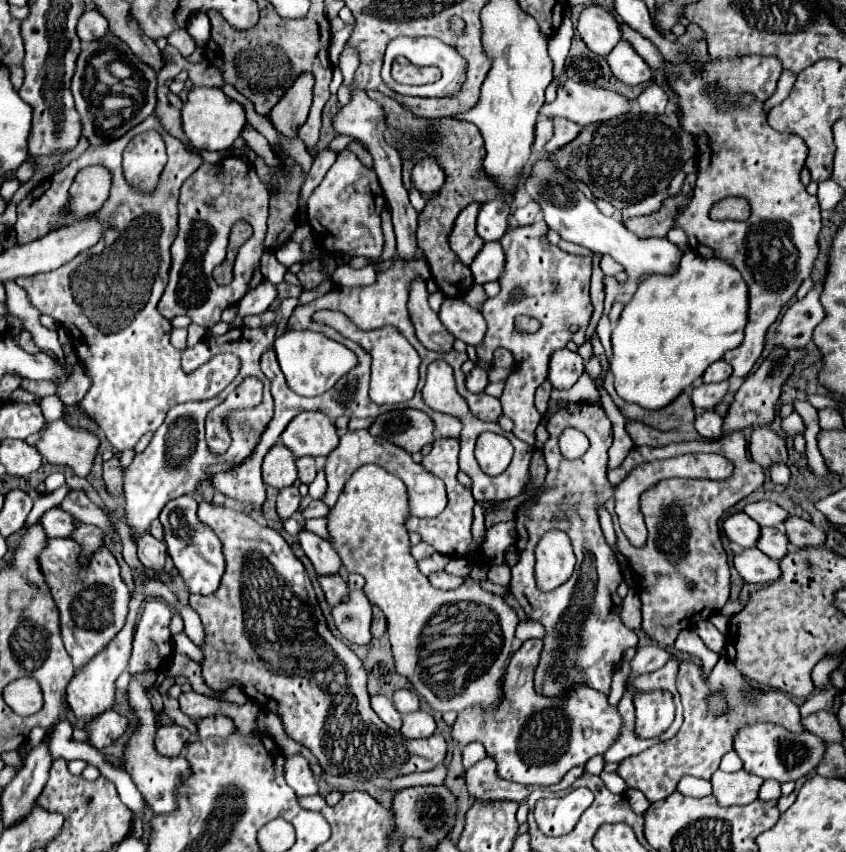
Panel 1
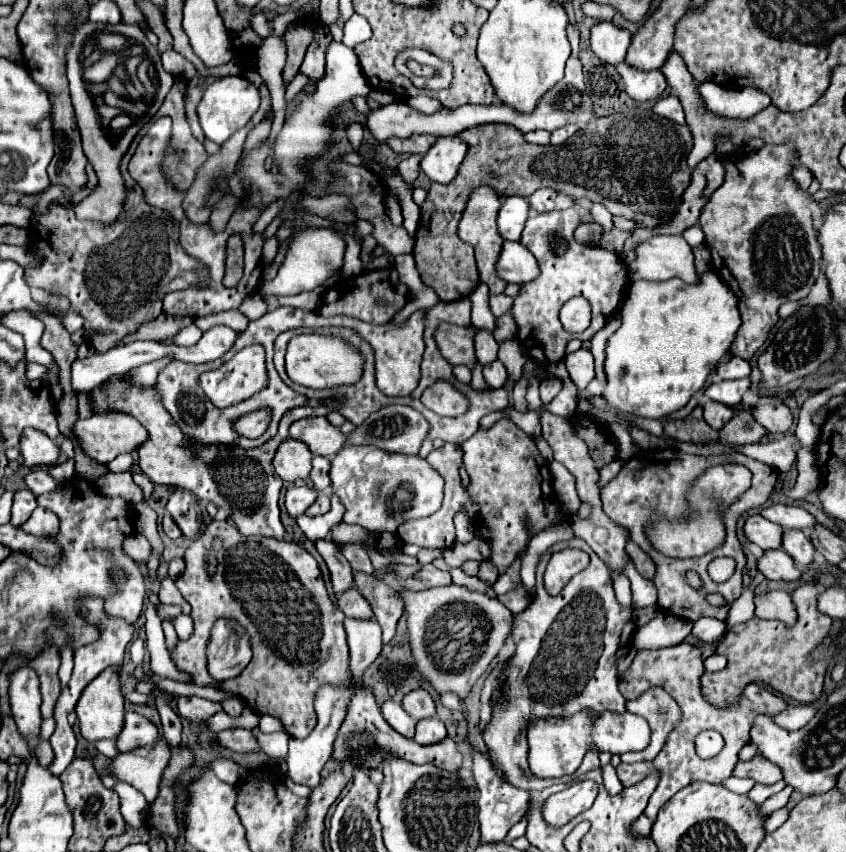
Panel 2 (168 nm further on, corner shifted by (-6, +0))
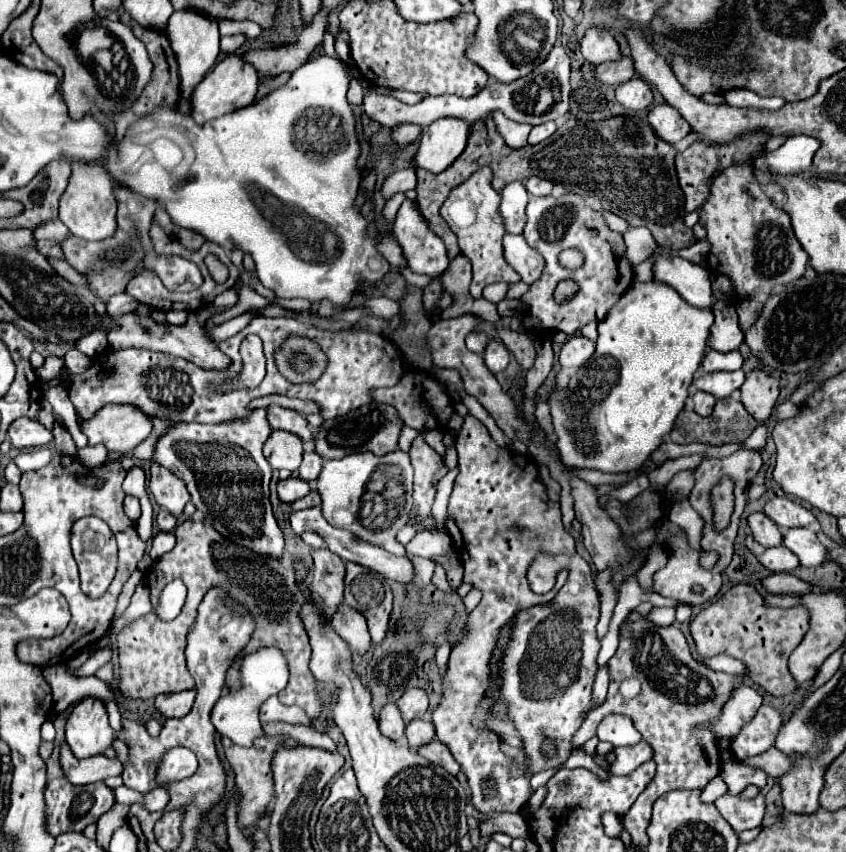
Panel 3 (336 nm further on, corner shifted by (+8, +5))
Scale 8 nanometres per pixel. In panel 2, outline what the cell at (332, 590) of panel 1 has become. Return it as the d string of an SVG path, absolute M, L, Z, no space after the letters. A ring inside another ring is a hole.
M350 587L344 593L338 593L336 597L338 597L338 607L346 617L358 617L358 619L372 617L372 609L368 607L368 601L360 595L356 587Z

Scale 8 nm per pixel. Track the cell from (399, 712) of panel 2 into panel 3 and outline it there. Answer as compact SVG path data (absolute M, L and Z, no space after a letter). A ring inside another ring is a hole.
M390 704L390 706L382 708L382 712L380 712L380 730L390 740L400 740L404 736L406 724L404 724L396 704Z

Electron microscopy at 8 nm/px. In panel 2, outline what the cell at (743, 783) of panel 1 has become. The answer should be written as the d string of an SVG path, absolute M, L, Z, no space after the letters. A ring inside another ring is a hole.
M758 755L750 761L738 761L732 775L740 777L740 779L744 779L744 777L754 779L756 783L762 783L762 785L772 785L782 779L780 769L772 763L768 763L766 759L760 759Z

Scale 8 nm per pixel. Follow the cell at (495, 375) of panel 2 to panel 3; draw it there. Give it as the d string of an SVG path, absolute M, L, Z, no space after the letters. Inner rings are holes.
M492 340L488 344L486 352L484 352L484 362L486 362L486 366L490 366L490 370L494 374L502 372L508 366L508 362L510 362L510 352L508 352L508 348L502 342Z

